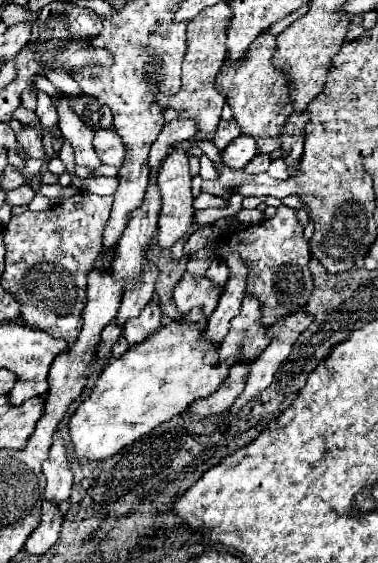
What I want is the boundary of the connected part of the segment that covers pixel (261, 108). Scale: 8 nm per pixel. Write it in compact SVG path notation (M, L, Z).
M261 34L247 50L247 62L237 60L235 64L231 64L227 60L227 68L223 68L223 72L215 80L215 88L225 94L225 100L231 106L241 134L249 134L255 138L257 154L271 154L279 150L279 132L291 114L291 100L287 100L283 76L279 76L275 68L271 68L273 52L275 38L271 34Z

